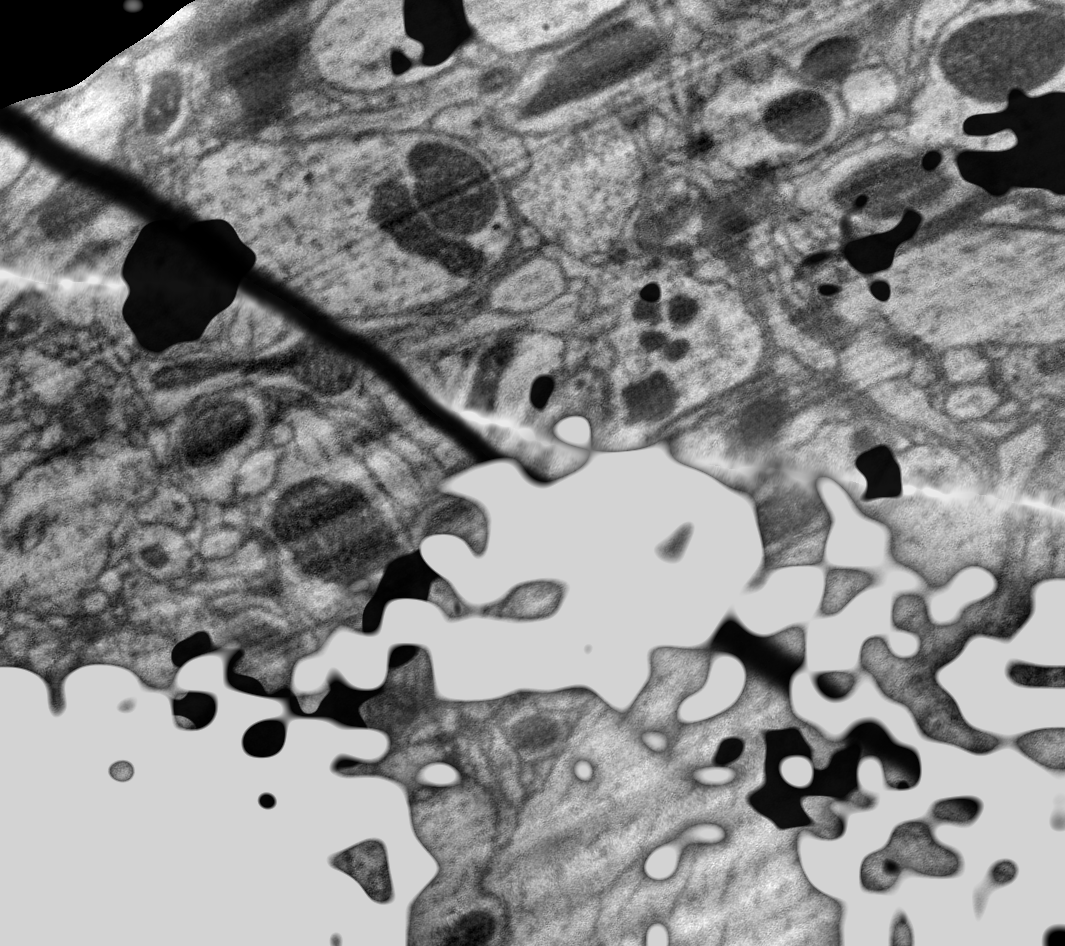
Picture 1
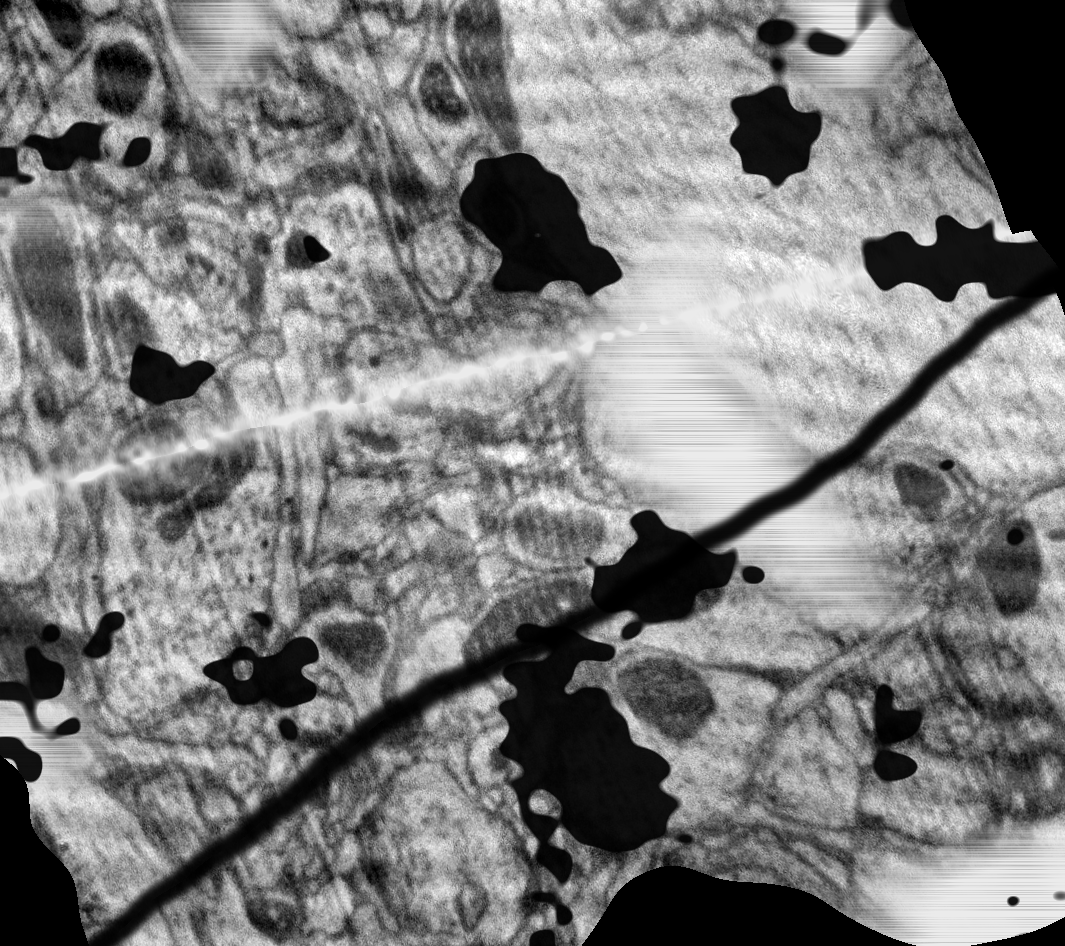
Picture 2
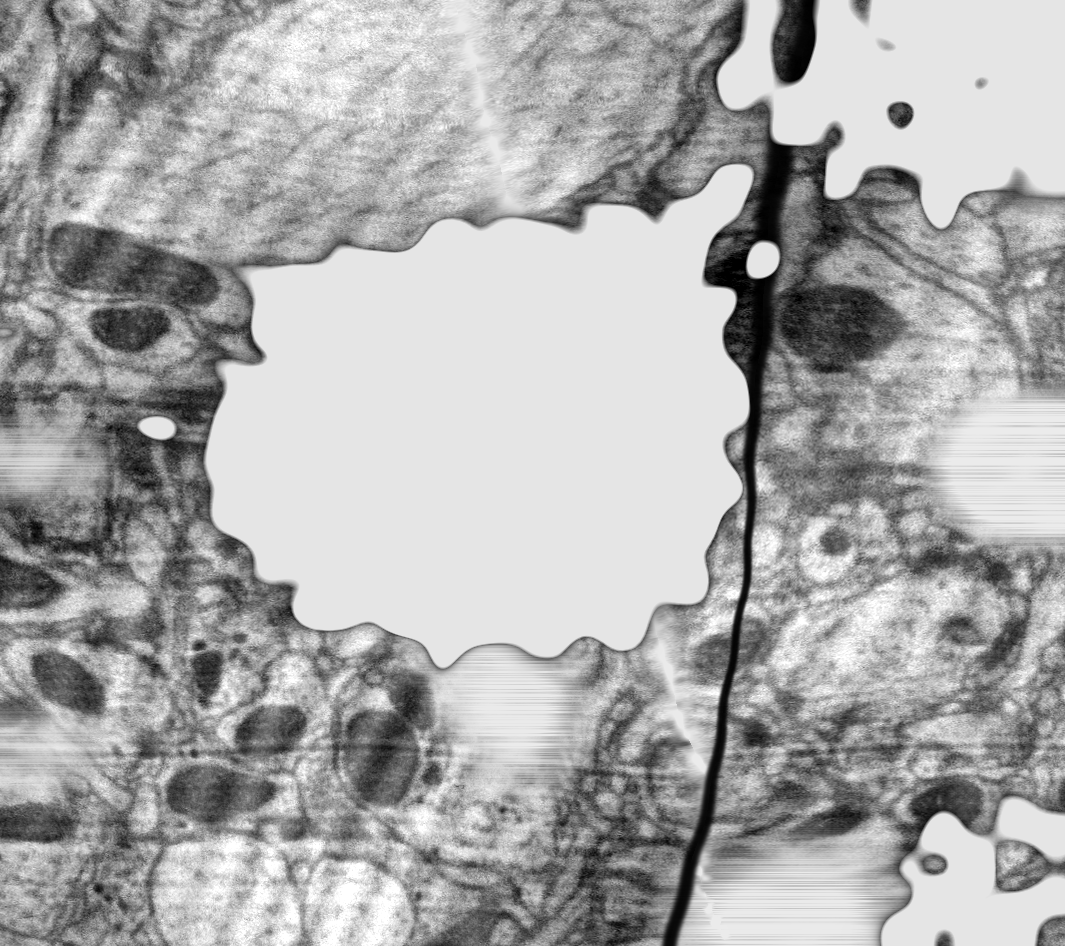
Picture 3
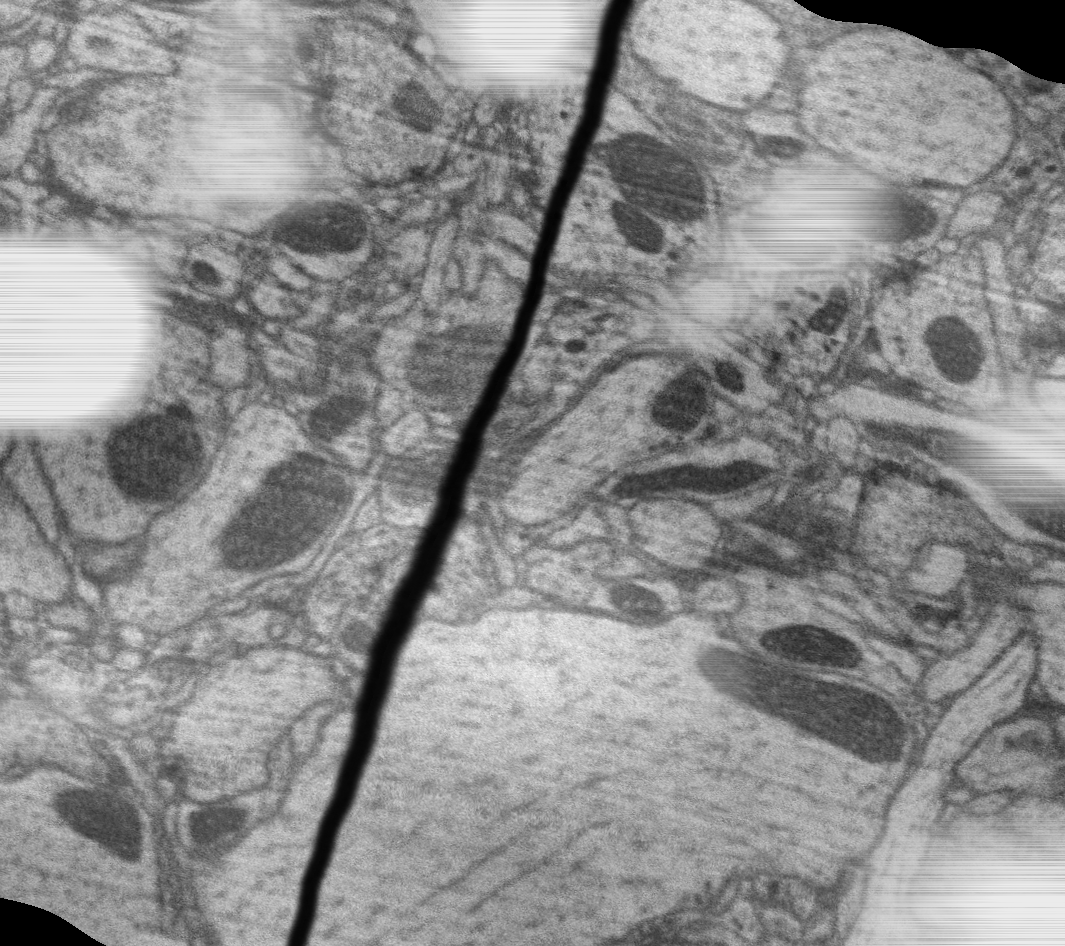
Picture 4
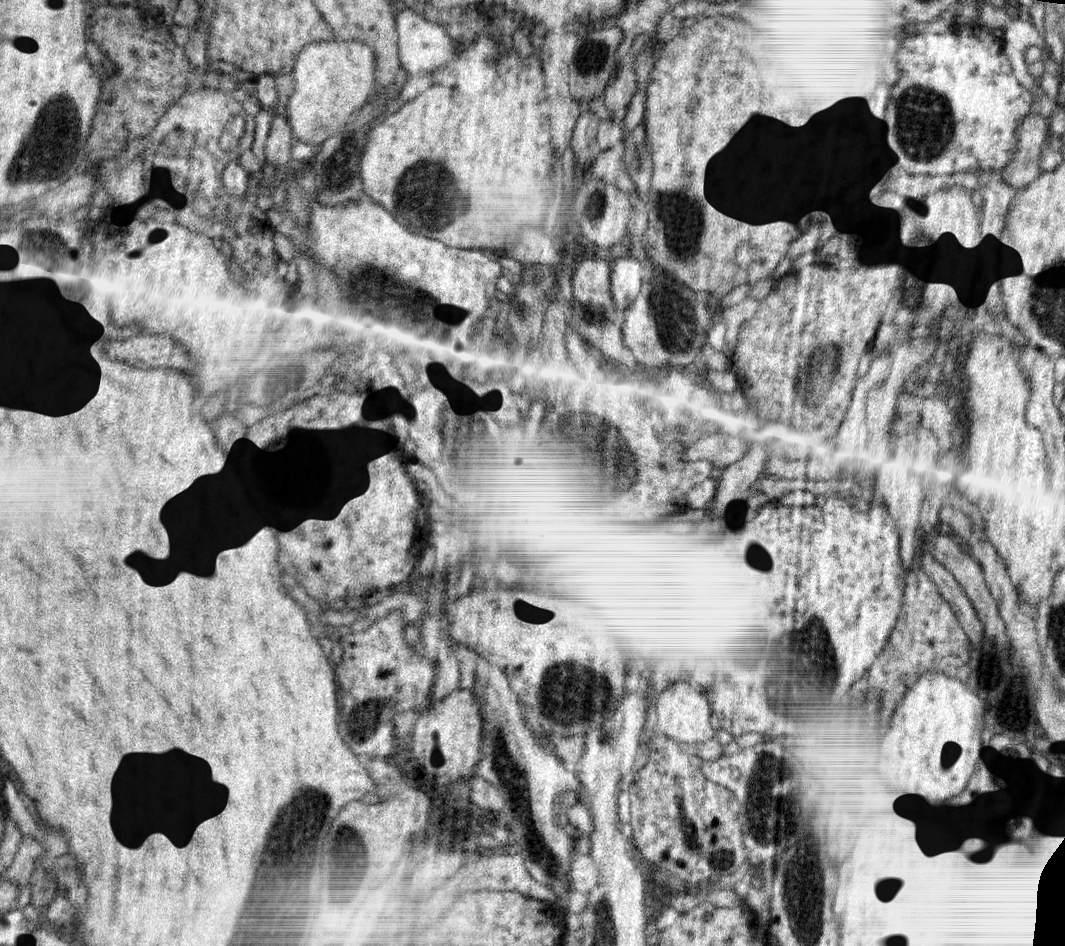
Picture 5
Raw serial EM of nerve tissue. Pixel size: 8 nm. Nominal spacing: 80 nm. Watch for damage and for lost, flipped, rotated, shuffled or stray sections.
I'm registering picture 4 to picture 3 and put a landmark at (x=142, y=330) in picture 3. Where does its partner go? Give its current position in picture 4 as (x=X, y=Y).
(x=801, y=640)

